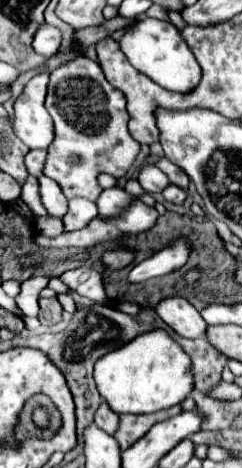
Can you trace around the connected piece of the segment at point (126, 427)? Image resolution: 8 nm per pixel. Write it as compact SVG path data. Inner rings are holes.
M180 405L158 411L158 413L146 413L146 415L124 413L124 415L120 415L120 425L118 425L118 431L114 433L114 439L118 441L120 449L124 451L130 445L134 445L140 437L144 437L152 425L156 425L160 421L166 421L166 419L178 415L178 413L182 413Z

